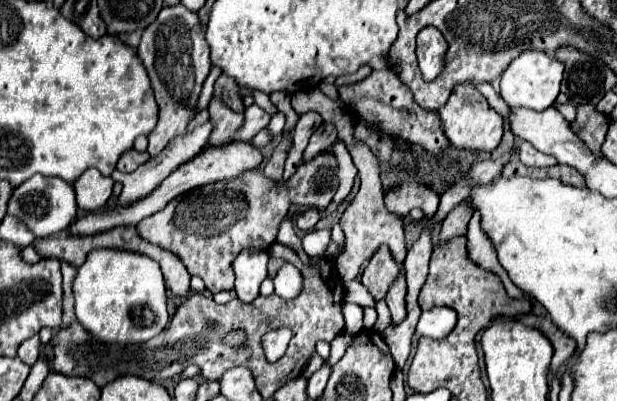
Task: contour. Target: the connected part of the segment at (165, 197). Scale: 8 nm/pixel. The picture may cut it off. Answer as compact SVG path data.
M233 142L229 146L221 146L221 150L205 150L205 154L197 154L197 158L181 164L173 174L169 174L169 178L165 178L165 182L161 182L161 186L157 186L157 190L153 190L153 194L145 196L141 202L135 202L129 208L115 208L109 212L101 212L101 214L87 214L83 218L79 218L77 222L73 222L73 228L69 228L71 234L95 234L101 230L109 230L113 226L127 226L127 224L137 224L141 222L141 218L147 218L149 214L153 214L155 210L163 208L169 200L175 198L175 194L183 194L185 190L193 190L197 186L205 186L205 184L213 184L219 180L235 180L239 174L257 168L263 162L263 154L253 148L249 142Z

